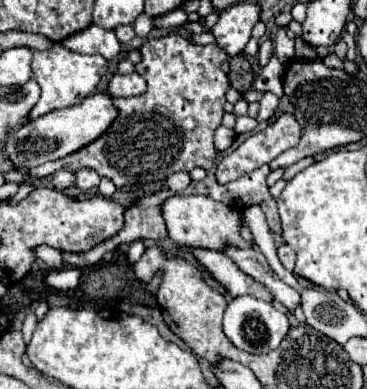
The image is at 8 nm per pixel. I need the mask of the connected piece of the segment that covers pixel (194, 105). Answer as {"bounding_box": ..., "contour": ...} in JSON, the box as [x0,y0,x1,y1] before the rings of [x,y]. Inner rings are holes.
{"bounding_box":[17,34,229,188],"contour":[[[179,34],[147,40],[141,54],[143,60],[135,64],[135,72],[147,80],[147,92],[139,98],[113,98],[113,104],[119,108],[119,118],[101,138],[61,160],[17,170],[35,180],[51,176],[61,168],[71,172],[91,168],[99,176],[113,180],[119,188],[137,182],[165,180],[175,172],[191,172],[197,166],[209,170],[217,158],[213,132],[221,124],[225,92],[229,90],[229,80],[221,70],[221,62],[227,54],[217,44],[197,46]],[[185,118],[193,118],[193,130],[183,126]]]}

